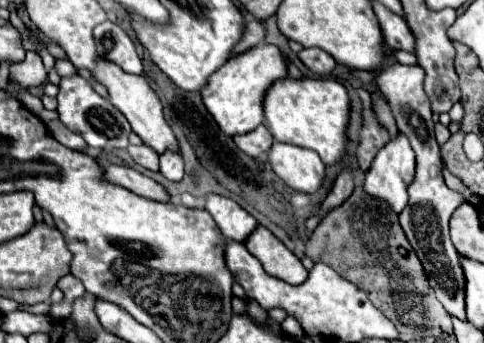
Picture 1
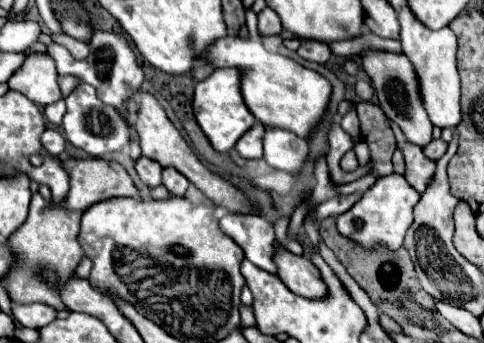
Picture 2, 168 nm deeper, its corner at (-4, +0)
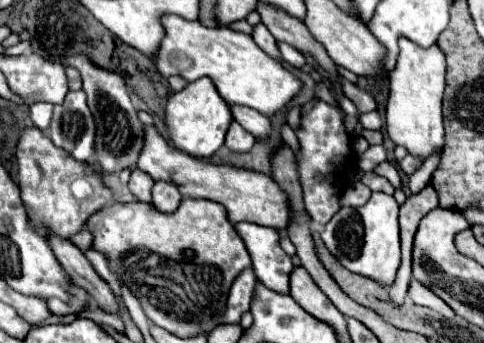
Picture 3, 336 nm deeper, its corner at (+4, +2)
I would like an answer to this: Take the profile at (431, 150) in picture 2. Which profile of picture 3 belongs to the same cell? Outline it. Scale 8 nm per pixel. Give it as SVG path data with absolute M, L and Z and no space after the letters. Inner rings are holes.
M406 155L402 161L398 161L398 165L400 165L400 169L402 169L406 175L412 175L422 163L420 163L420 159L416 159L416 157L412 157L412 155Z

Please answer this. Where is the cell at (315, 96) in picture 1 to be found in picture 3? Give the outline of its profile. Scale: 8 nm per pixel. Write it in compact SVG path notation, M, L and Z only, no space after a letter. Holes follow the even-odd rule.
M164 15L164 39L154 57L154 67L162 77L178 75L192 83L200 77L210 77L216 91L226 103L252 107L264 115L274 115L300 91L302 83L268 57L250 35L232 31L230 27L206 27L200 21L186 21L178 15Z

